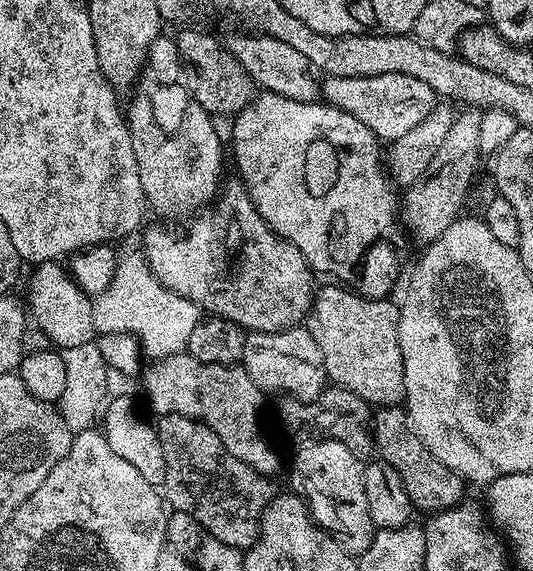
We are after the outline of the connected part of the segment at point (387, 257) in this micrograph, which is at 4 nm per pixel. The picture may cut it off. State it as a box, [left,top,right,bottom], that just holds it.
[229,91,402,299]

